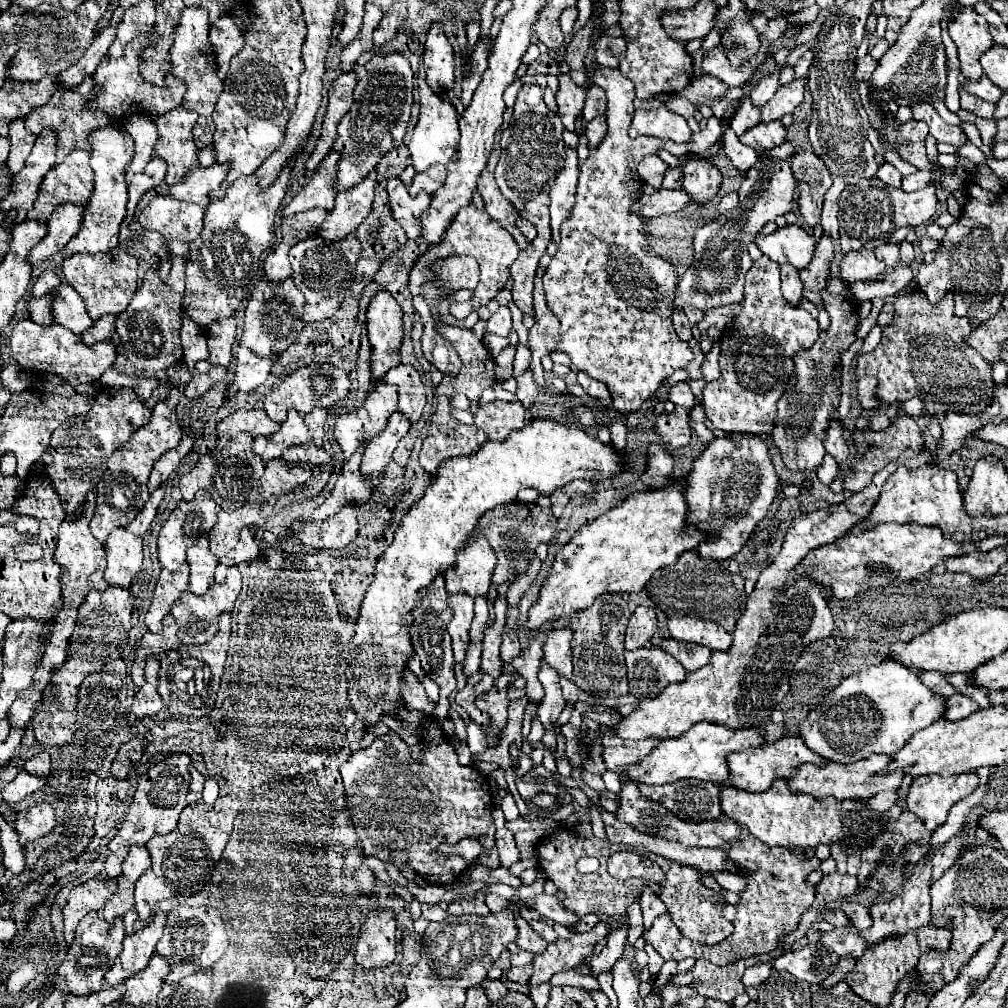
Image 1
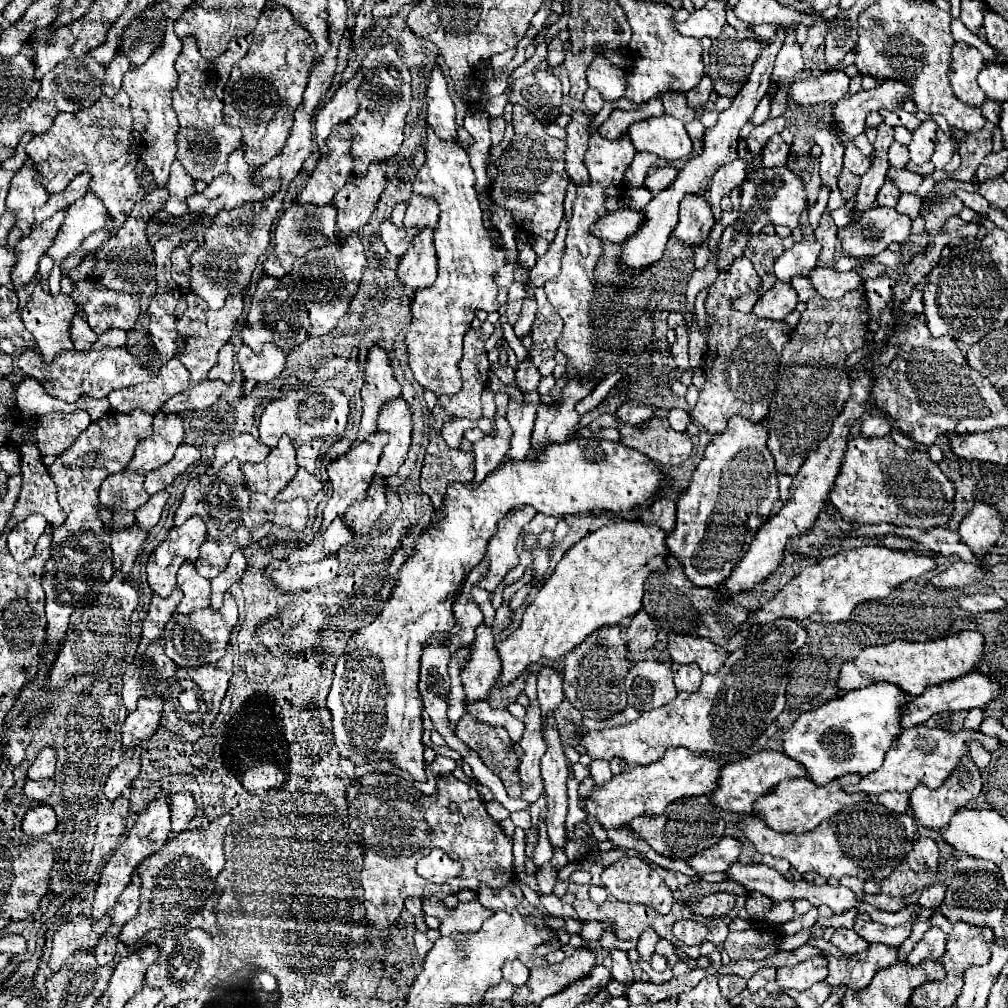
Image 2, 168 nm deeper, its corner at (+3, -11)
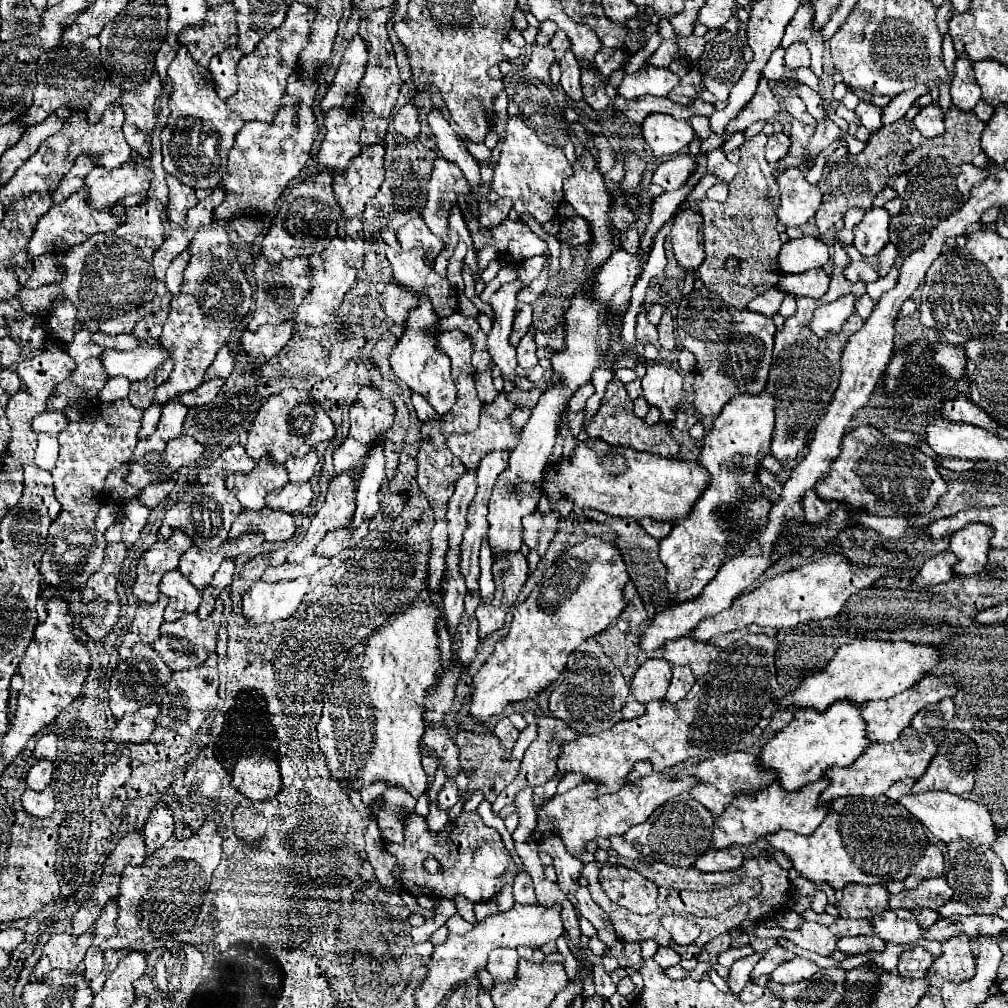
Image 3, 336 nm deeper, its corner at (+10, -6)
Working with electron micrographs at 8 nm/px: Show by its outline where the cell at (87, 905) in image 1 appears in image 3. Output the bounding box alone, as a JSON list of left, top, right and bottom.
[33,933,93,983]

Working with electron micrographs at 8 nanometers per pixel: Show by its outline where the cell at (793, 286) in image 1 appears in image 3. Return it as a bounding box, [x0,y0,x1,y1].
[747,287,785,317]

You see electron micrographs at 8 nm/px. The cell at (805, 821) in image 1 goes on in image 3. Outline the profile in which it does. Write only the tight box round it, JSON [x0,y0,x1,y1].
[767,795,929,889]

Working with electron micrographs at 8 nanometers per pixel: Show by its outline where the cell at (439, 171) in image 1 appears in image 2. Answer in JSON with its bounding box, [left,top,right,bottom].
[404,194,438,228]

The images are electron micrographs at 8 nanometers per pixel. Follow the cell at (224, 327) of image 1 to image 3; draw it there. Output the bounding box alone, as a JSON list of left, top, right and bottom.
[205,345,233,381]

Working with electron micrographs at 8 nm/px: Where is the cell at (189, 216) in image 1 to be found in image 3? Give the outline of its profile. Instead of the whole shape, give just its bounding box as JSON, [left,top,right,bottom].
[165,249,191,295]

